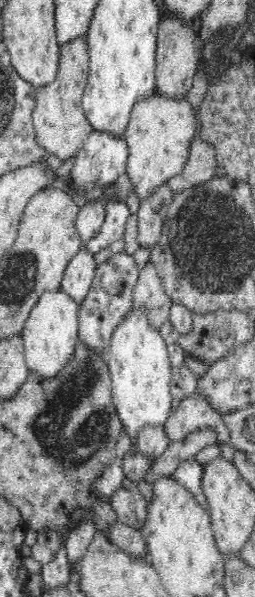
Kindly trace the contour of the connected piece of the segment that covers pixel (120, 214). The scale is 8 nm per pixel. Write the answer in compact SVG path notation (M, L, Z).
M118 194L114 195L113 202L108 204L104 202L104 209L105 219L101 229L85 244L86 249L92 254L120 240L124 236L126 223L131 216L124 196L118 196Z

